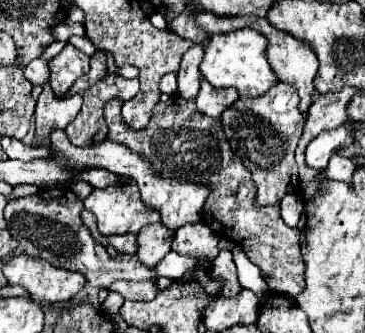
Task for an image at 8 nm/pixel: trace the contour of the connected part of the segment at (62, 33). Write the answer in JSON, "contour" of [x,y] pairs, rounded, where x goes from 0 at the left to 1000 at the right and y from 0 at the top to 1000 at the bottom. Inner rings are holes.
{"contour":[[[189,54],[184,60],[173,60],[167,72],[156,72],[151,84],[140,84],[140,102],[145,102],[145,114],[151,120],[167,120],[167,126],[184,126],[195,108],[205,108],[205,102],[233,102],[233,84],[222,78],[222,72],[205,72],[205,66],[195,66]]]}

